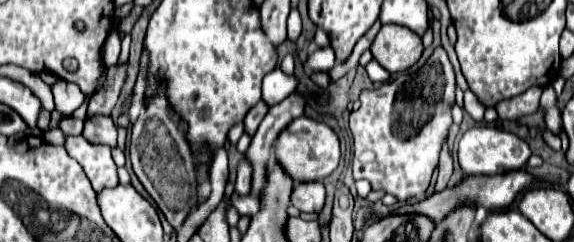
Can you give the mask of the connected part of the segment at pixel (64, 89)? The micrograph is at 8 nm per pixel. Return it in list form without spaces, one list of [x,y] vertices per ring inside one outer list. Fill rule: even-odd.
[[[58,79],[52,83],[51,90],[56,109],[64,115],[70,115],[74,109],[78,109],[86,101],[86,95],[80,93],[80,87],[76,83],[68,83],[68,81]]]

